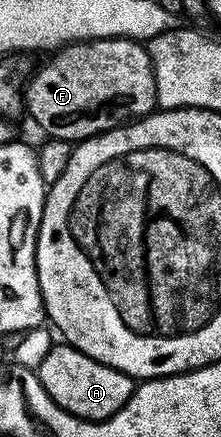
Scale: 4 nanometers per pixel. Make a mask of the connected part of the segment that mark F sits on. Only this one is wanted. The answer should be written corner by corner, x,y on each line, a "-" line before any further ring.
94,38
91,42
74,42
57,49
49,58
52,59
41,70
39,67
29,77
24,88
27,117
32,117
45,130
48,138
61,138
73,144
83,142
85,138
115,130
157,109
152,61
139,41
131,38

